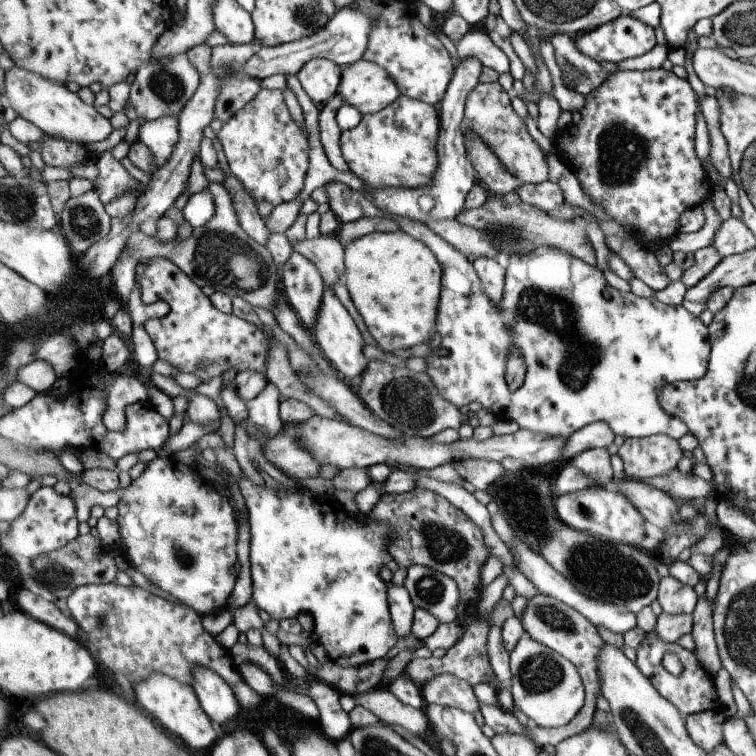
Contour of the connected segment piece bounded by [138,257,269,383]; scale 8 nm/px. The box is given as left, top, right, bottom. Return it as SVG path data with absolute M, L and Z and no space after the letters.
M157 257L147 266L138 267L138 284L141 290L142 303L152 308L157 302L165 301L170 306L170 312L162 318L150 318L143 324L150 339L154 343L158 356L169 365L179 368L180 372L193 373L199 378L200 383L205 383L215 376L222 376L231 366L237 368L236 372L261 371L264 374L265 360L267 360L267 348L269 338L261 328L255 324L226 314L217 309L210 298L177 264L168 257Z

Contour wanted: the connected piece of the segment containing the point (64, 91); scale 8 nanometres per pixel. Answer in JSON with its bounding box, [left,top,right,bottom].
[5,64,113,145]

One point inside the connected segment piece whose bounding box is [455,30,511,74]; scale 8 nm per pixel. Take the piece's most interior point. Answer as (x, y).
(479, 45)

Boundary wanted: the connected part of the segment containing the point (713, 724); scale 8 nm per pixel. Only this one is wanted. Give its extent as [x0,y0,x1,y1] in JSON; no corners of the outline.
[685,710,724,754]

